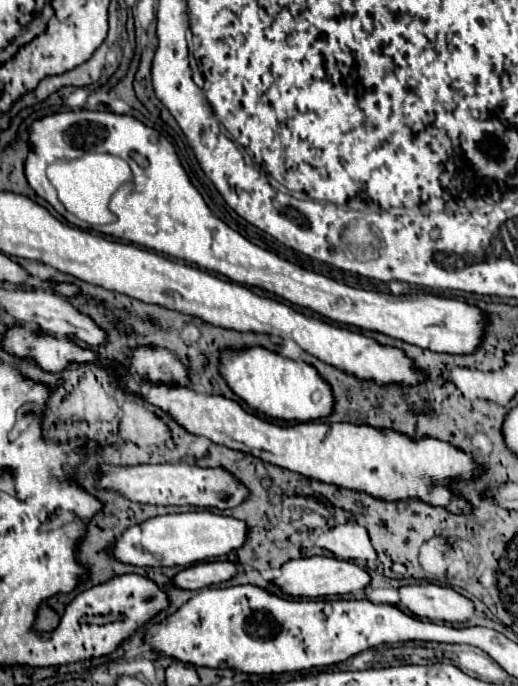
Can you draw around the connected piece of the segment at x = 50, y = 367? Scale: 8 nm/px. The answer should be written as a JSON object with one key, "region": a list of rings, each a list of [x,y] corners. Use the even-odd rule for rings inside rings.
{"region":[[[12,328],[6,332],[2,346],[16,356],[32,356],[38,366],[48,372],[60,372],[68,362],[96,362],[98,354],[92,350],[82,350],[68,338],[52,338],[44,334],[34,334],[28,328]]]}

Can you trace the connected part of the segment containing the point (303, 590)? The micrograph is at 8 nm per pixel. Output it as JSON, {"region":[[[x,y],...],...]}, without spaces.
{"region":[[[310,556],[300,560],[290,560],[282,566],[280,578],[274,580],[286,594],[302,596],[302,598],[326,598],[326,596],[340,596],[352,592],[364,592],[370,584],[370,574],[348,560],[326,558],[326,556]]]}

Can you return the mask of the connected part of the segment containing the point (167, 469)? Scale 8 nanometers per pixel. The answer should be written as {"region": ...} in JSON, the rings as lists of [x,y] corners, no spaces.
{"region":[[[188,462],[178,464],[142,464],[132,468],[114,468],[114,466],[102,466],[100,468],[100,486],[102,488],[114,488],[122,492],[126,498],[134,502],[144,504],[156,504],[156,506],[198,506],[198,508],[218,508],[228,510],[240,506],[250,490],[228,470],[224,468],[202,468]]]}

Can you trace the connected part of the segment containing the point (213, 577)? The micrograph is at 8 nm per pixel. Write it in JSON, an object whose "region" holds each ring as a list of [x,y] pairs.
{"region":[[[228,560],[226,562],[204,562],[204,564],[196,564],[196,566],[190,566],[178,572],[174,578],[174,584],[184,590],[202,590],[208,586],[228,582],[240,570],[242,566],[236,566],[234,562],[228,562]]]}

